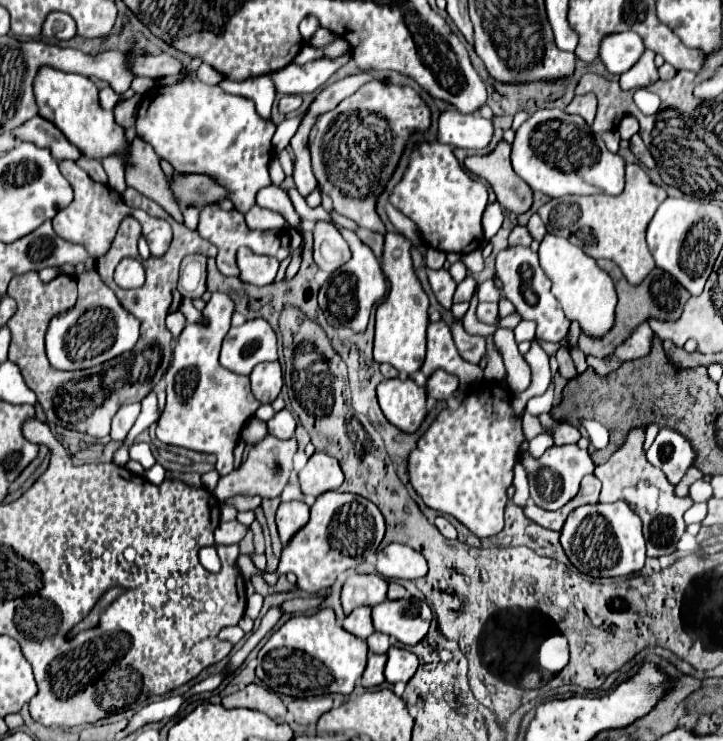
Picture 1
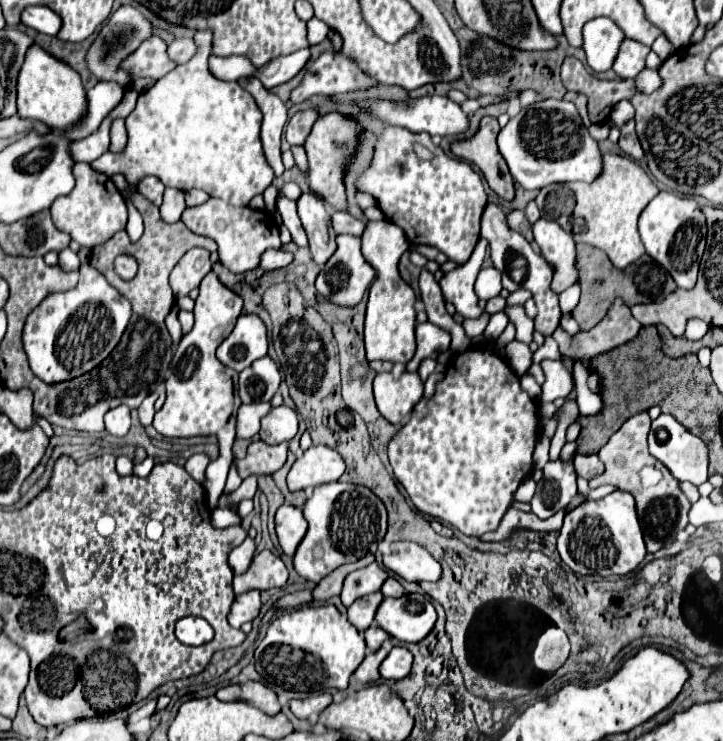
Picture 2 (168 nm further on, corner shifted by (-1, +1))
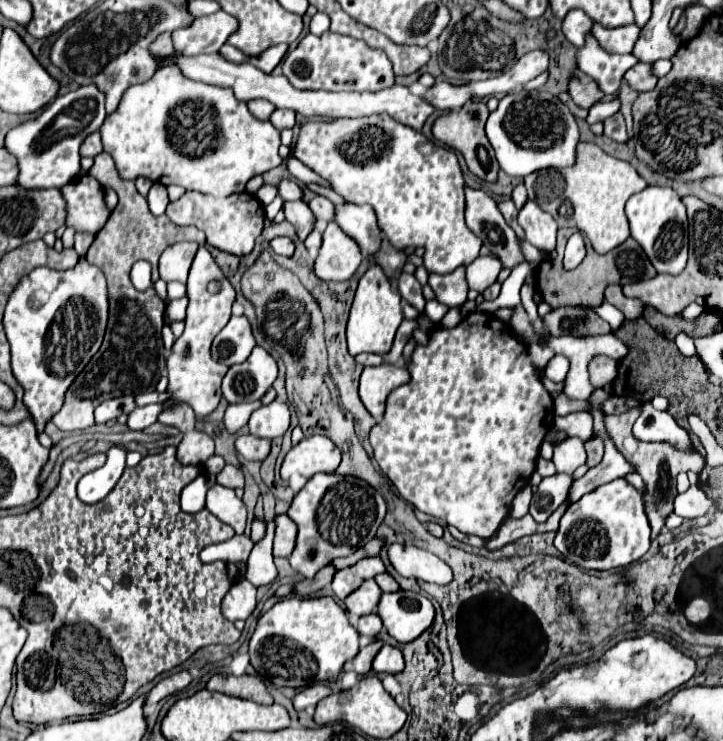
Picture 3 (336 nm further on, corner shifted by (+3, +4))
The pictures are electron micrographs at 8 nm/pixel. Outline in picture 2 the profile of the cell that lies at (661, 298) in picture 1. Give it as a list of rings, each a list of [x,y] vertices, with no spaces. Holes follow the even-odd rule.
[[[576,244],[576,268],[580,274],[580,302],[578,306],[572,310],[572,318],[582,326],[582,330],[592,328],[594,324],[598,324],[606,312],[606,308],[612,304],[612,300],[616,296],[620,296],[626,306],[632,304],[642,304],[642,302],[652,302],[652,300],[660,300],[664,296],[664,284],[670,278],[668,272],[658,266],[648,254],[644,254],[638,262],[632,262],[626,268],[616,268],[612,266],[612,262],[608,260],[608,256],[590,244]]]

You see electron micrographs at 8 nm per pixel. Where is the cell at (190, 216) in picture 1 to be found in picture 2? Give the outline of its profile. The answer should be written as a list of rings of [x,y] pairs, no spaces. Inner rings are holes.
[[[166,188],[166,192],[164,192],[164,202],[162,202],[162,208],[160,208],[162,220],[164,220],[164,222],[176,222],[176,220],[180,220],[184,208],[186,208],[184,192],[174,190],[174,188]]]

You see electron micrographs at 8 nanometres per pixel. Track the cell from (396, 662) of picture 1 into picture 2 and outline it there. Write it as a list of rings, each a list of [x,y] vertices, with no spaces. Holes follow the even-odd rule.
[[[394,646],[380,666],[380,674],[386,680],[402,680],[410,674],[412,654],[404,646]]]

